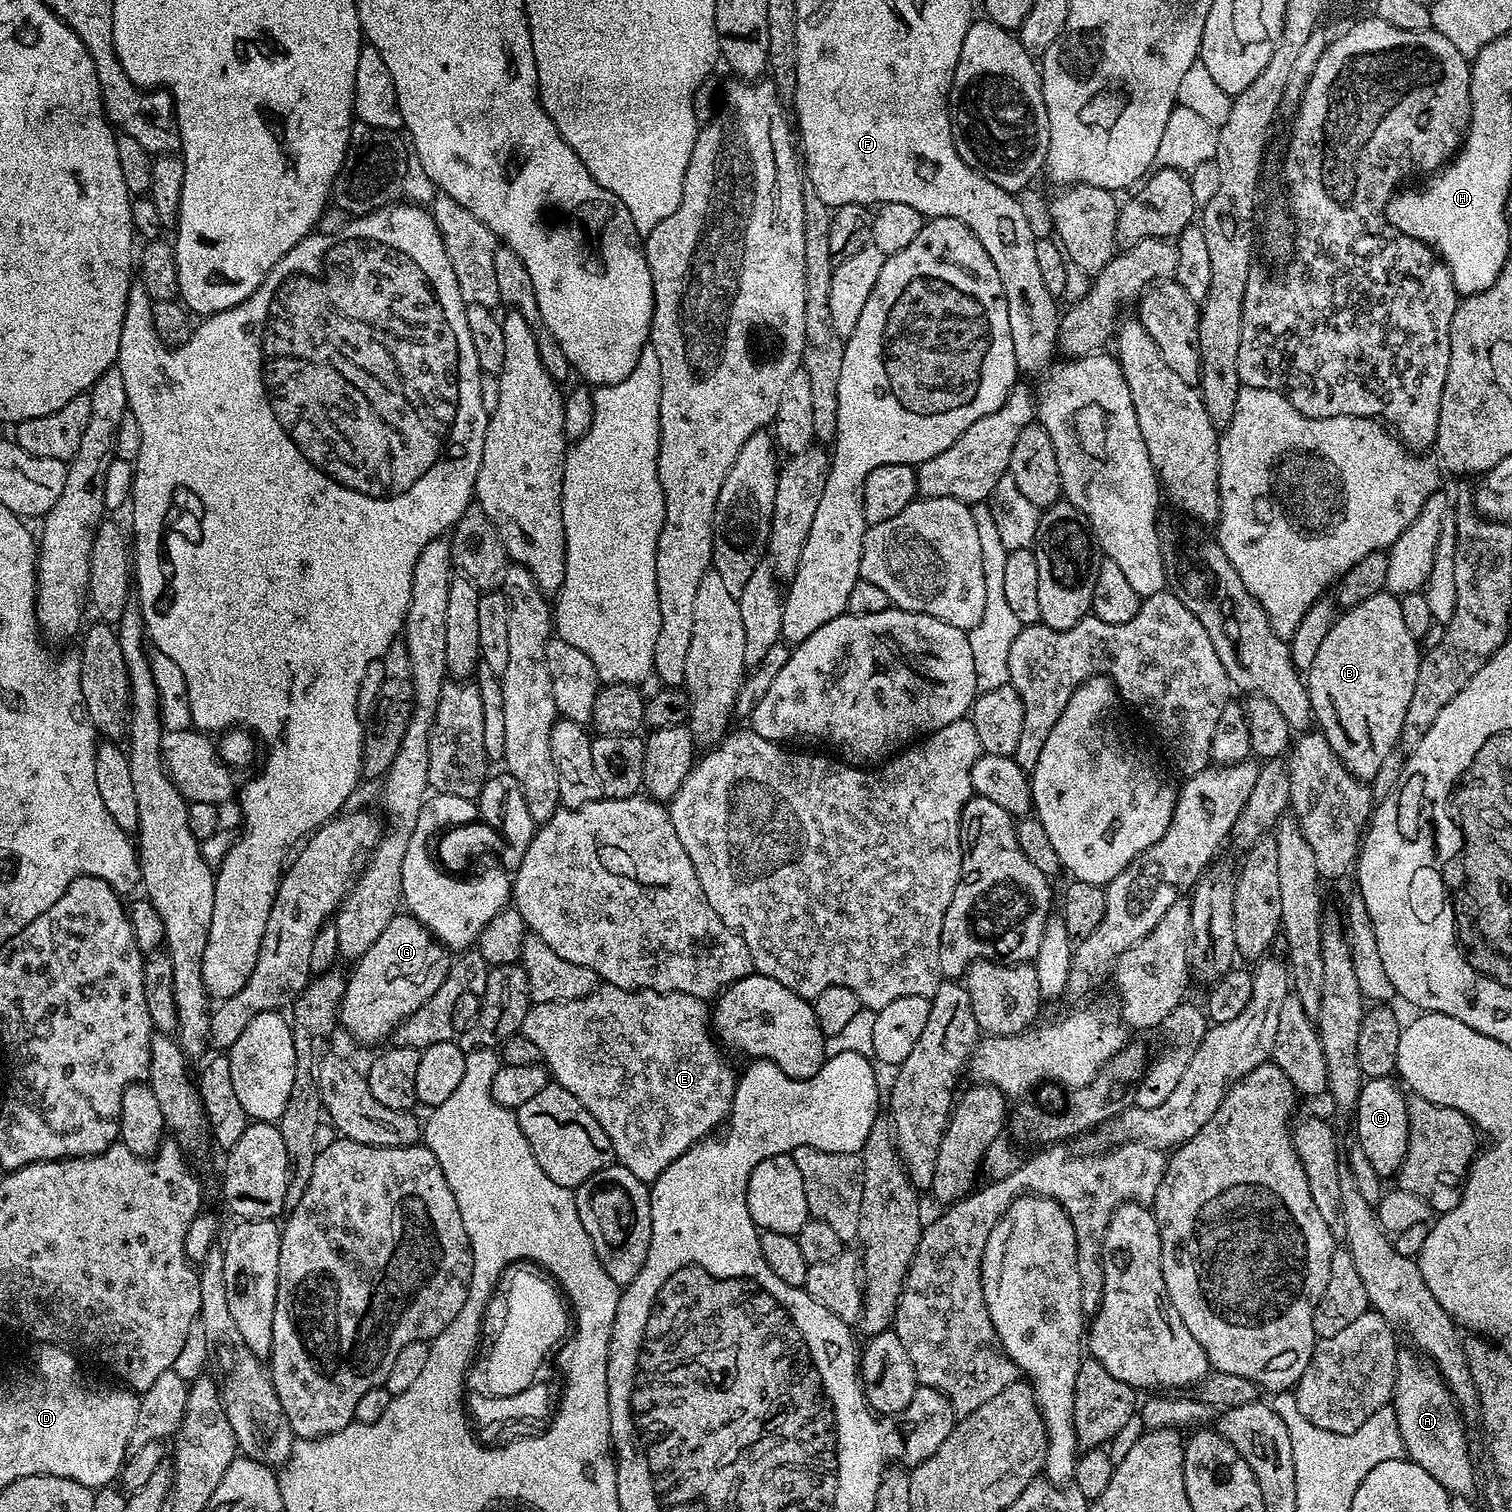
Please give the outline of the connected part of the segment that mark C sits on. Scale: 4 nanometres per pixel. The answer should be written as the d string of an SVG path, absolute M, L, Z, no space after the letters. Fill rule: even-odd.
M1383 1076L1373 1080L1365 1079L1360 1088L1360 1097L1354 1109L1355 1139L1360 1144L1363 1153L1366 1154L1367 1161L1374 1166L1374 1170L1381 1178L1395 1177L1406 1158L1408 1149L1407 1101L1405 1089L1392 1076Z

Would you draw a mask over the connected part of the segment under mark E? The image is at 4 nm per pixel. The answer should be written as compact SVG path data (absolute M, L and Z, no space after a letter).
M601 983L593 992L577 1000L532 1004L522 1022L520 1032L525 1038L534 1042L535 1046L538 1046L541 1051L541 1061L546 1065L551 1079L561 1084L566 1090L570 1090L570 1094L574 1094L574 1098L578 1098L578 1102L582 1102L582 1106L590 1110L598 1126L606 1130L606 1138L610 1138L612 1143L612 1155L618 1163L626 1170L630 1170L634 1178L651 1182L658 1178L658 1174L662 1174L662 1170L666 1170L666 1166L670 1166L670 1162L674 1162L682 1153L688 1152L713 1130L719 1129L727 1121L728 1113L732 1111L738 1072L737 1069L732 1069L732 1064L724 1057L723 1050L712 1041L712 1032L708 1029L708 1007L705 1001L690 994L645 992Z

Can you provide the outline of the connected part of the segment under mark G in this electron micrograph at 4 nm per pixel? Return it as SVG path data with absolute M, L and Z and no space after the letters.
M398 914L392 919L390 926L382 930L378 942L374 942L374 946L370 946L370 950L366 950L366 954L362 954L359 960L355 961L353 968L356 969L347 973L347 984L339 1010L339 1027L344 1027L360 1044L387 1041L396 1031L397 1024L410 1018L410 1014L414 1014L427 1000L434 998L434 990L438 990L438 986L448 983L448 956L449 949L424 928L422 922L418 922L410 914Z

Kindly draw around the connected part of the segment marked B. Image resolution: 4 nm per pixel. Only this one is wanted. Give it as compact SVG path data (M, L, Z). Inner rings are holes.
M1387 590L1374 594L1374 598L1366 598L1366 602L1358 602L1358 606L1343 609L1330 626L1330 634L1322 638L1314 666L1306 673L1314 724L1356 779L1372 781L1382 762L1397 751L1402 722L1406 722L1406 709L1414 695L1414 682L1418 682L1421 655L1421 645L1412 637L1402 618L1400 597Z

